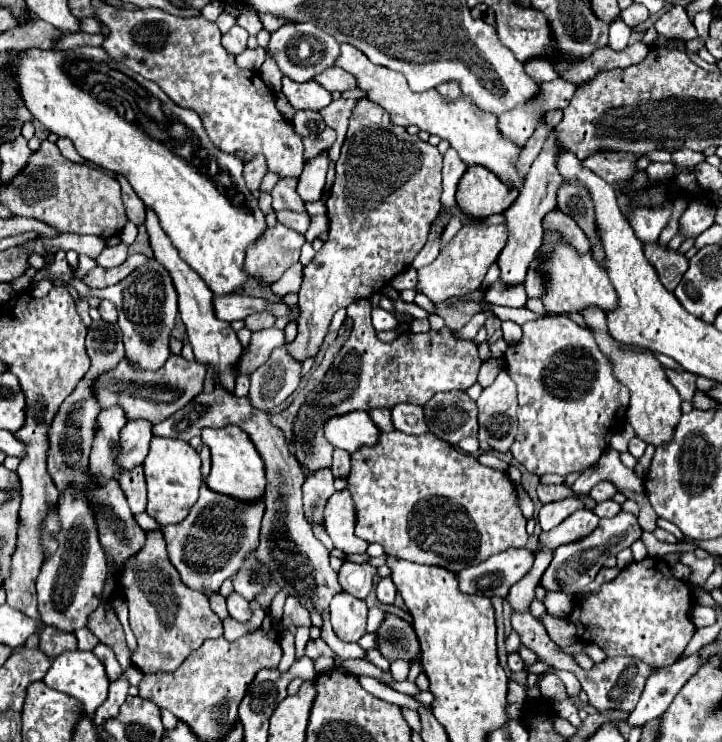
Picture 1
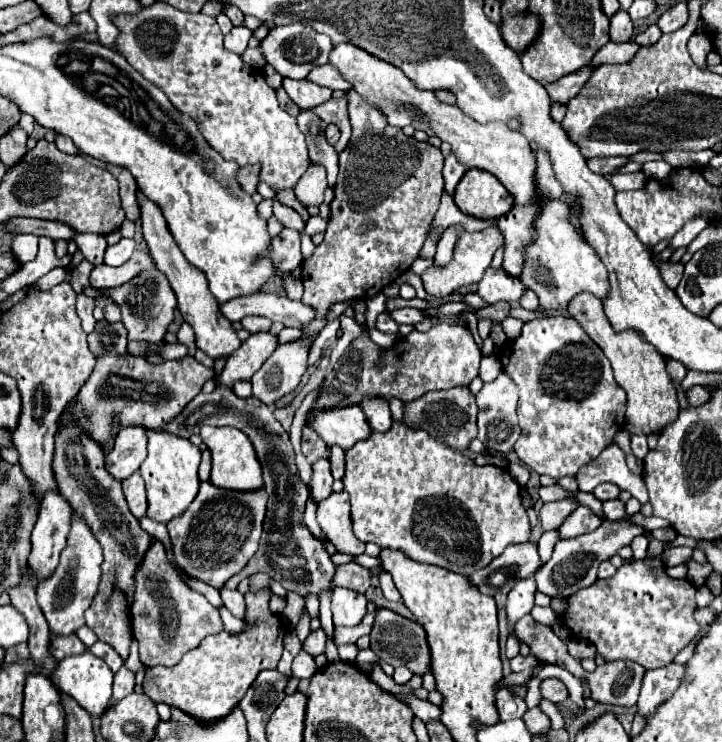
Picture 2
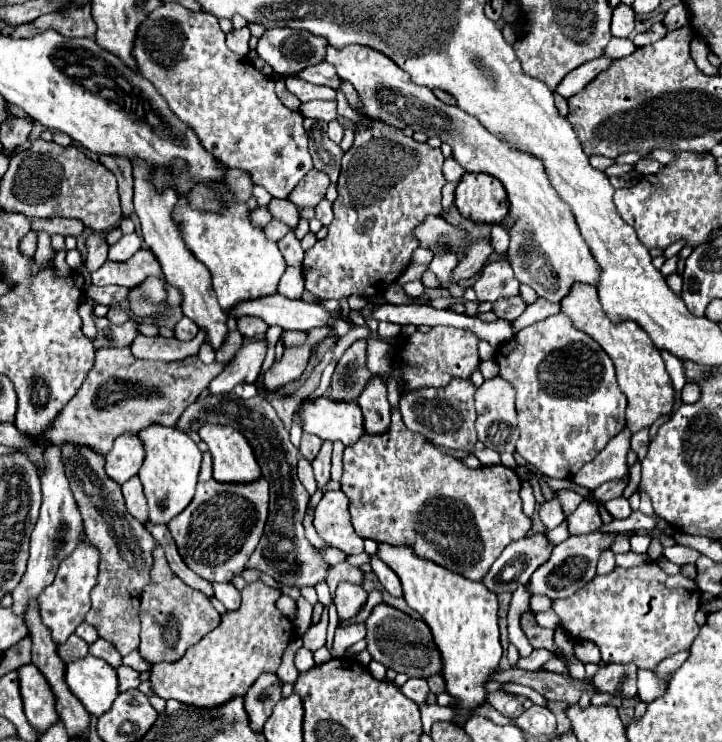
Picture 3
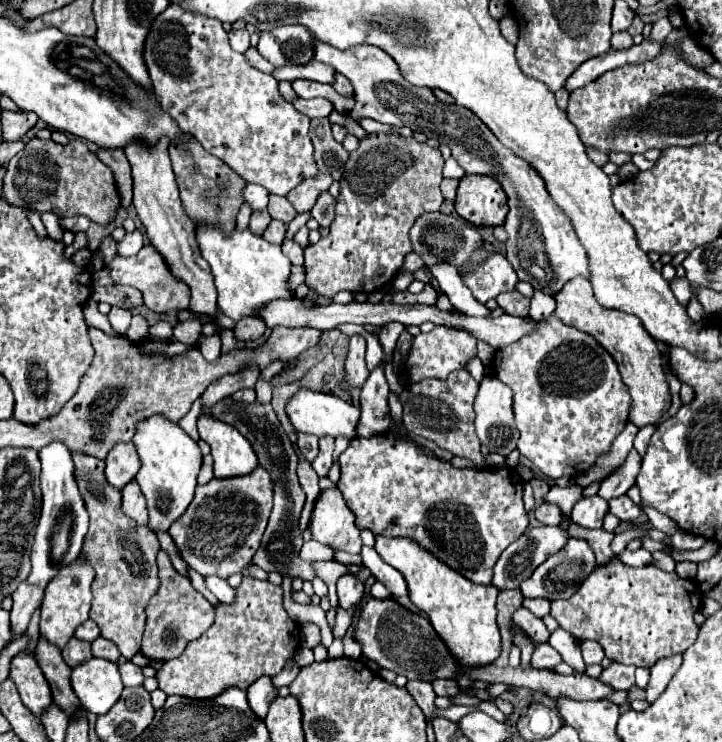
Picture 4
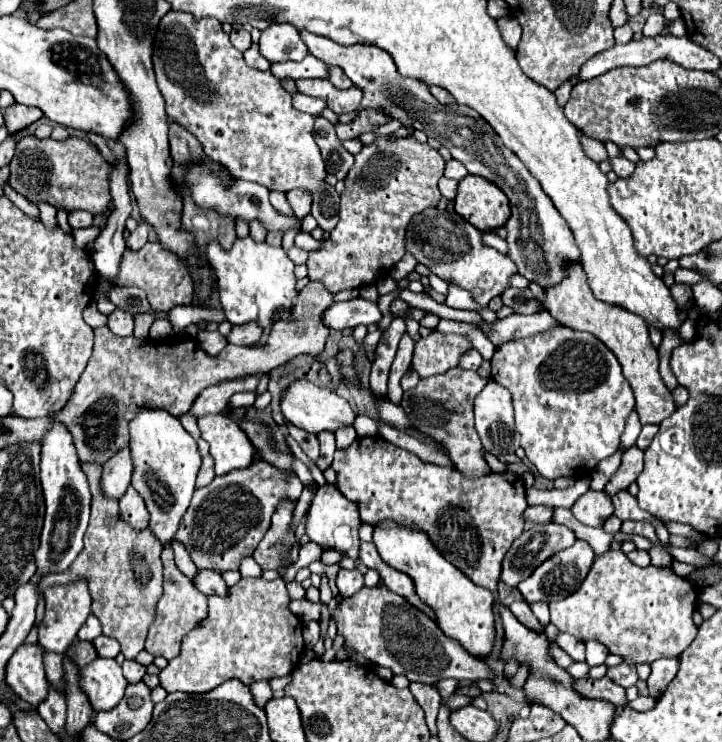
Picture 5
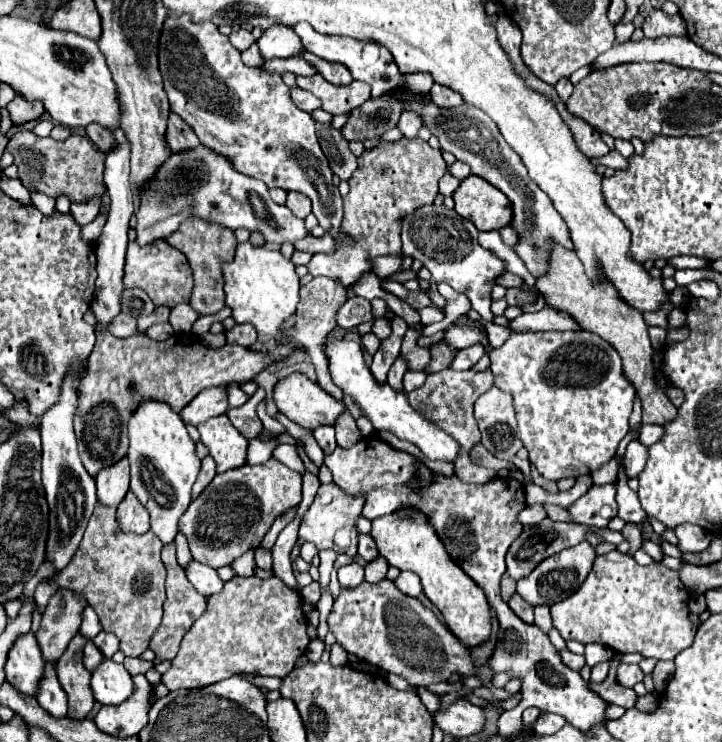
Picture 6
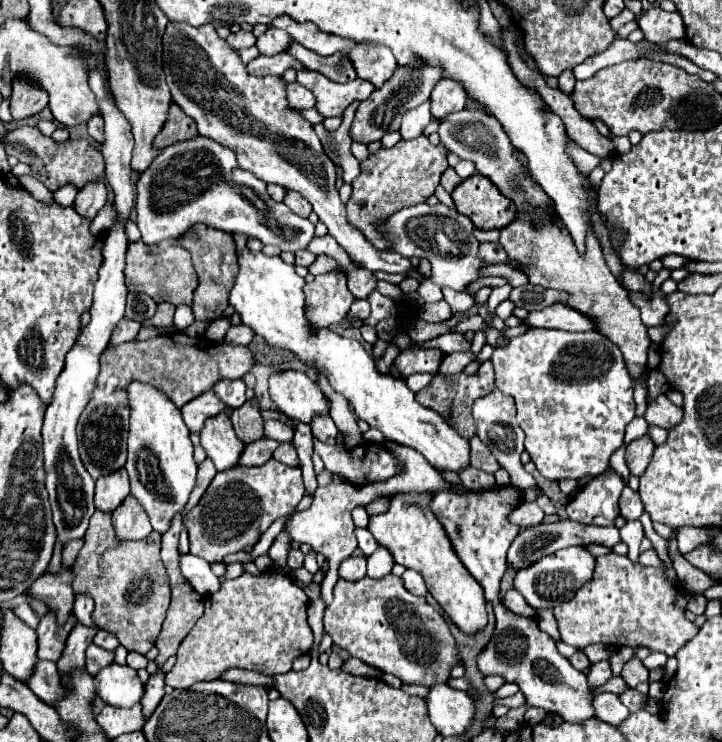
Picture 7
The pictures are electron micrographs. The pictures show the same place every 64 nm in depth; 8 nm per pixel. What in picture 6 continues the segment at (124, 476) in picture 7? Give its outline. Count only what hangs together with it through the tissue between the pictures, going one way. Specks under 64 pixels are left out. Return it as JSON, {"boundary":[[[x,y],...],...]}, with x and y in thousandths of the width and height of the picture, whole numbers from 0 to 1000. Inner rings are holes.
{"boundary":[[[177,617],[163,620],[161,625],[141,631],[133,642],[136,658],[136,677],[147,682],[163,682],[166,674],[175,668],[180,652],[180,631]]]}

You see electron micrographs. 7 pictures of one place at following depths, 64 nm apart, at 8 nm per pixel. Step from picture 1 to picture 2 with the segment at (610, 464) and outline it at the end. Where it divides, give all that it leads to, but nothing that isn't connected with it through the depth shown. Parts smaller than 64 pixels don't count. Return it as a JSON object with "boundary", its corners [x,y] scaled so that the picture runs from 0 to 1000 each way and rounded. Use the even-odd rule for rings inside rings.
{"boundary":[[[845,598],[825,620],[820,620],[820,625],[803,631],[803,636],[798,639],[798,647],[801,647],[803,663],[820,663],[828,652],[848,650],[859,660],[873,663],[889,679],[898,677],[898,663],[892,658],[889,642],[881,642],[873,636],[864,620],[864,609],[853,598]]]}

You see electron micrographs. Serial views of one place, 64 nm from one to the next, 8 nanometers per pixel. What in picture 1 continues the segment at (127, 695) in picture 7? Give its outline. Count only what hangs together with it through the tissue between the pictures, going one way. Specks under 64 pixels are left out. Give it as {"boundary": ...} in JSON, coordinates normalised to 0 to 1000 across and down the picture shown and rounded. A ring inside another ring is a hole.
{"boundary":[[[102,876],[102,879],[86,879],[83,884],[78,884],[72,889],[69,903],[61,911],[61,922],[66,927],[75,927],[80,933],[97,935],[105,943],[111,943],[122,960],[122,965],[130,965],[133,954],[147,943],[150,938],[150,911],[144,906],[144,898],[139,895],[139,889],[133,889],[133,884],[127,879],[114,879],[114,876]]]}

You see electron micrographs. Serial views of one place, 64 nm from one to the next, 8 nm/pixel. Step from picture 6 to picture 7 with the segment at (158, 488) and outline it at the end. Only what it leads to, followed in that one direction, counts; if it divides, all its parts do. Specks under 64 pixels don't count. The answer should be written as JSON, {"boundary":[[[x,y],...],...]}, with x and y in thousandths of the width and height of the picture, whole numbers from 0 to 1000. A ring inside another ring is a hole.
{"boundary":[[[183,515],[177,520],[180,539],[180,588],[177,588],[177,623],[183,668],[199,682],[208,695],[211,712],[219,720],[233,717],[238,698],[255,687],[260,668],[271,650],[274,625],[269,623],[269,601],[263,582],[249,561],[249,553],[227,534],[227,528]]]}

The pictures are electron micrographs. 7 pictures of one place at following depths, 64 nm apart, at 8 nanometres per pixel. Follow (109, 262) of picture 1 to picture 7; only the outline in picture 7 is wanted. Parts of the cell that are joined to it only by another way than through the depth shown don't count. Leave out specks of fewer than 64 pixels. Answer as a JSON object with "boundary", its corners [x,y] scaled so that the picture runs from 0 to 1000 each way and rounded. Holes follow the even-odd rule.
{"boundary":[[[274,183],[271,189],[255,189],[255,194],[238,194],[227,199],[227,205],[211,218],[211,224],[191,240],[188,286],[197,326],[219,329],[222,323],[249,318],[255,307],[263,307],[271,299],[283,299],[313,313],[341,313],[343,318],[355,318],[366,329],[385,332],[388,337],[421,337],[435,321],[435,305],[424,294],[410,291],[396,275],[380,272],[366,251],[368,248],[363,243],[355,243],[355,237],[338,232],[327,221],[327,210],[321,202],[294,189],[280,189],[280,183]]]}

